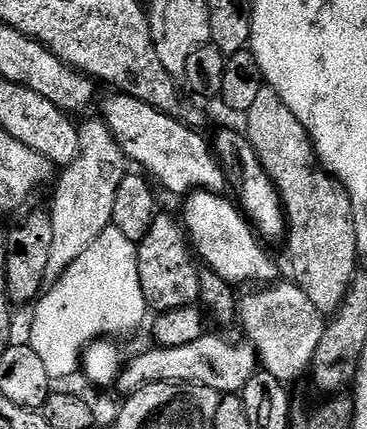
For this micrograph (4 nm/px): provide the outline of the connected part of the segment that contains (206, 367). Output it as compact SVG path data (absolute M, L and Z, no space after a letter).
M208 333L189 345L176 347L152 346L152 351L143 351L126 360L119 373L117 388L120 396L137 393L145 385L154 383L200 383L220 393L241 393L257 370L255 348L247 341L234 343L223 335Z

